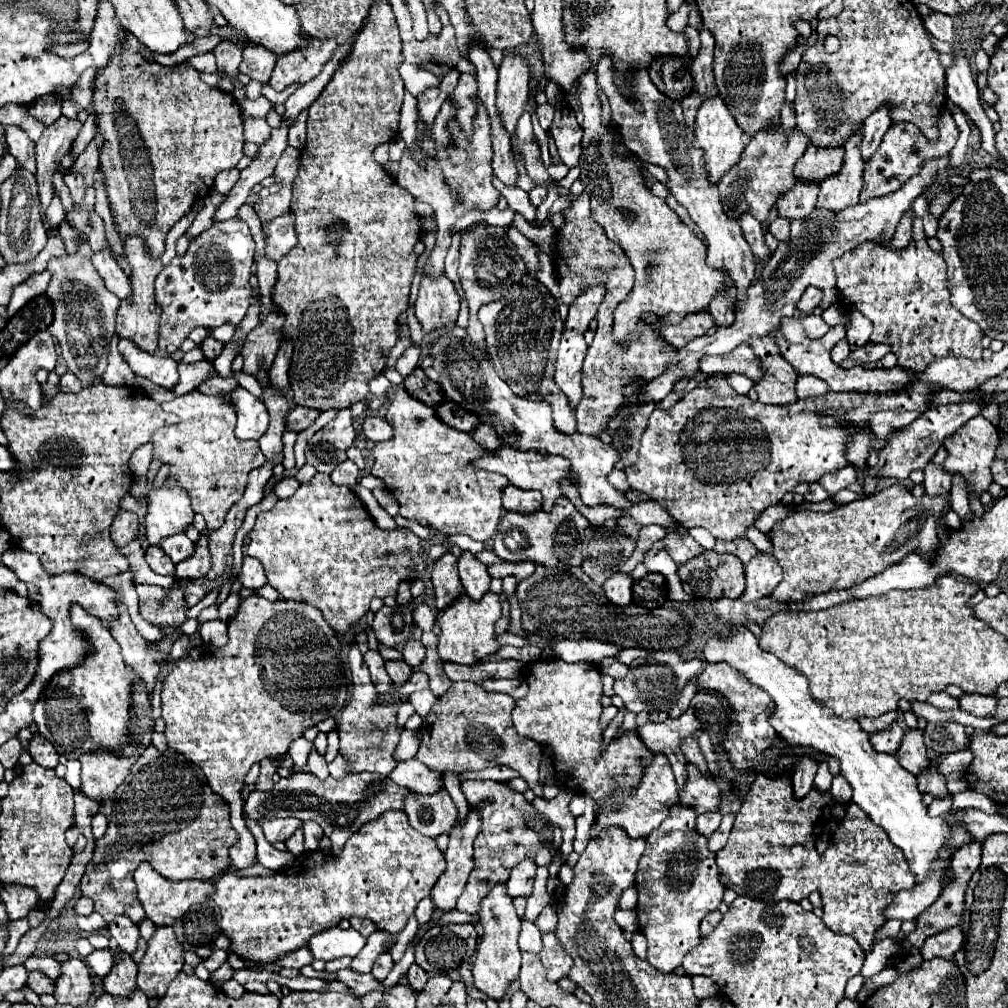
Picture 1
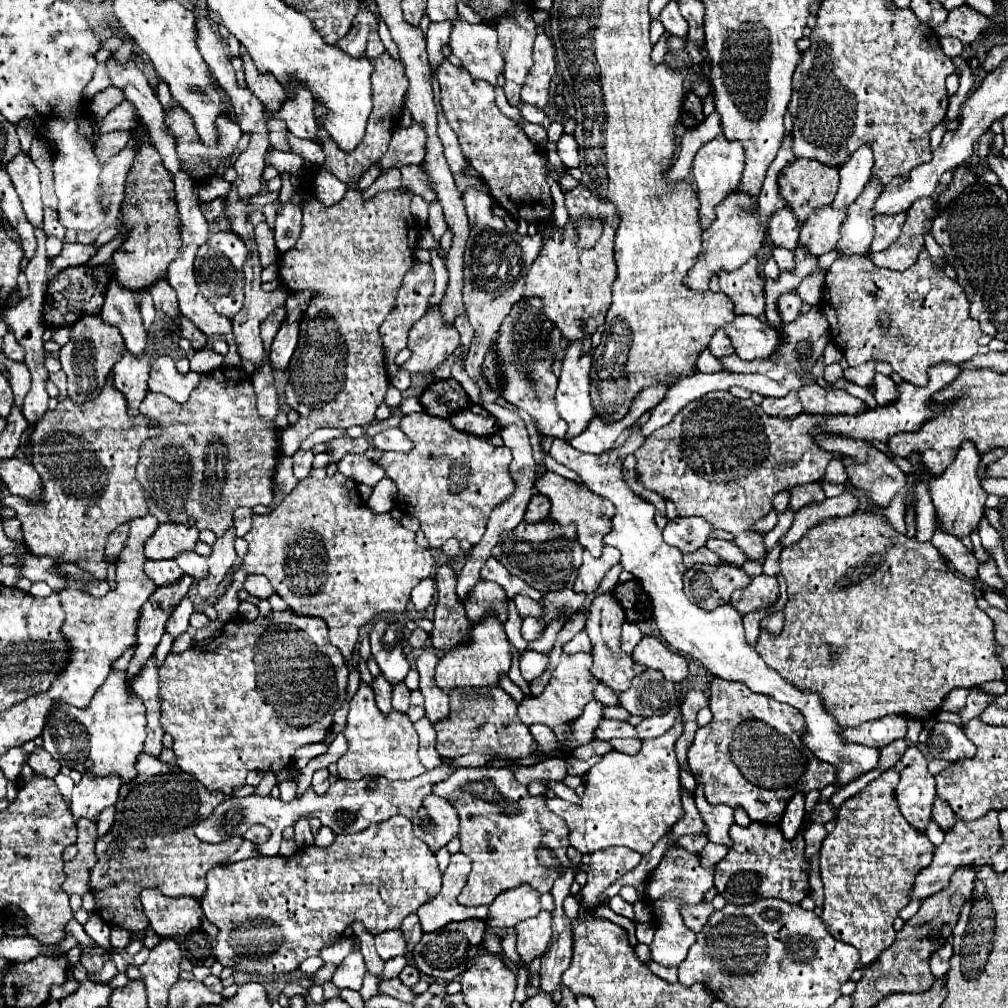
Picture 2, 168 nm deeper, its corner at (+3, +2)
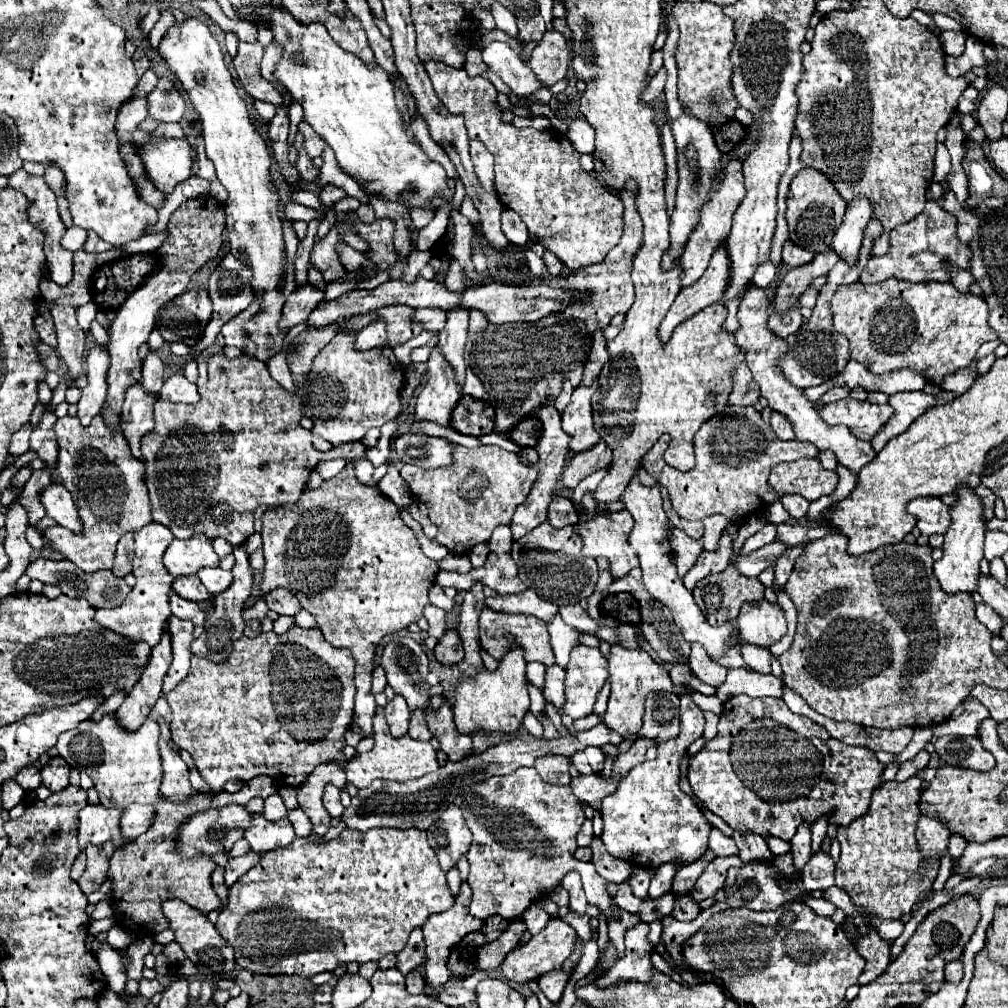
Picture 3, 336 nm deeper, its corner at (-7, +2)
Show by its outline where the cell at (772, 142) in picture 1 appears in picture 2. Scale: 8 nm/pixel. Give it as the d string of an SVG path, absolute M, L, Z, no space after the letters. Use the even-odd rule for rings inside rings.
M732 192L716 208L714 224L702 234L702 248L700 248L698 260L690 268L688 276L684 278L684 286L696 292L706 292L712 276L720 272L732 272L740 268L742 264L746 264L752 256L756 256L758 250L762 248L764 234L766 234L766 226L758 224L758 206L750 204L746 196L738 196L738 192Z

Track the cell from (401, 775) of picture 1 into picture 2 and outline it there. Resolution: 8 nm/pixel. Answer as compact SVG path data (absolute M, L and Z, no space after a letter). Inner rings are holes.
M460 768L448 780L434 786L434 794L446 798L460 816L460 852L472 860L472 872L468 876L468 884L458 896L458 904L462 906L490 906L494 898L506 890L512 890L520 884L528 884L540 894L550 892L552 882L568 868L578 872L578 868L568 860L568 826L564 818L556 816L544 804L546 796L530 796L528 788L520 784L514 776L514 770L504 768Z

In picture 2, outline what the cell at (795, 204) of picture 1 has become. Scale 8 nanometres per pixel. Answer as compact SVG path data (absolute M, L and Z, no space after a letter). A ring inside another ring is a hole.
M782 208L768 226L768 236L772 244L780 248L794 250L798 246L798 234L800 234L800 226L794 220L794 214L790 212L790 208Z

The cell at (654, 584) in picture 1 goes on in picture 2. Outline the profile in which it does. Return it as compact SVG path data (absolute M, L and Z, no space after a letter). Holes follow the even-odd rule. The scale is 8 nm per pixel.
M636 580L616 584L614 596L620 602L620 606L624 608L628 622L638 624L638 622L644 622L644 620L652 618L650 598L642 592L642 588L640 588L640 584Z

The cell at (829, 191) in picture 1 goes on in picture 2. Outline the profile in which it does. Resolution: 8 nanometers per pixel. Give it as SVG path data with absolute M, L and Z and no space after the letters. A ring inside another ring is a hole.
M826 206L824 212L814 212L806 224L802 224L798 244L806 248L810 256L822 256L840 240L840 224L846 212L834 212L834 206Z

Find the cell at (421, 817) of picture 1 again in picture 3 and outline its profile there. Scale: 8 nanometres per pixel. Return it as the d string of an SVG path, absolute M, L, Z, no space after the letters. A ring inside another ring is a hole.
M450 804L428 832L428 842L434 848L442 870L450 870L462 854L468 852L472 842L472 832L468 830L462 810L456 804Z

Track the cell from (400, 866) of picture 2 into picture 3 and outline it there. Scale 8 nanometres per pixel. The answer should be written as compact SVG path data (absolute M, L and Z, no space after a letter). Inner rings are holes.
M372 828L368 832L356 832L356 830L344 830L338 838L324 842L324 844L314 844L308 842L304 838L296 838L292 844L284 846L284 848L276 848L266 852L260 862L250 868L244 876L240 876L240 880L230 888L228 894L228 902L222 908L222 912L218 914L218 922L216 922L216 930L220 932L220 936L234 948L236 952L236 964L248 972L254 974L296 974L300 978L310 978L318 972L326 972L326 970L334 970L340 962L368 962L368 960L380 960L382 956L386 956L388 952L400 952L406 946L406 940L410 936L410 932L416 926L422 926L426 922L426 918L434 912L444 912L452 906L454 896L448 888L446 882L446 874L440 868L436 854L432 852L432 846L426 840L426 832L418 830L418 828L406 828L406 830L396 830L396 828Z

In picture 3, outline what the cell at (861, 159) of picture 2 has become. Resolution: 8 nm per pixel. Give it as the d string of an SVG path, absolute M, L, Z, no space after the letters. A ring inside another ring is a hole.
M858 196L856 200L852 200L852 204L846 206L842 226L836 230L836 236L832 240L832 248L840 254L840 258L848 262L858 260L862 230L868 224L870 216L872 216L872 204L868 204L864 196Z

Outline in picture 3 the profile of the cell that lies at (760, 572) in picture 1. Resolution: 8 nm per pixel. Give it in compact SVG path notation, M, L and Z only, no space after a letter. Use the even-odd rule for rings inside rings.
M766 598L744 604L736 624L746 642L764 648L770 648L786 634L786 614L782 606L768 602Z

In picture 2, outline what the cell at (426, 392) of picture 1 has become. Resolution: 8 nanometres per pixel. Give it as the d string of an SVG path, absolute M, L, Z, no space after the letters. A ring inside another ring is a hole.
M438 380L438 384L430 384L422 394L420 402L432 416L448 418L454 412L460 412L470 406L470 400L462 386L456 380Z

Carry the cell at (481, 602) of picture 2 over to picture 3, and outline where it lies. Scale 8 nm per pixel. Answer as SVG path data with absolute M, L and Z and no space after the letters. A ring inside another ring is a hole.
M488 606L482 608L480 614L480 646L494 656L496 660L500 660L504 656L504 652L512 646L512 644L520 644L524 648L524 658L526 662L542 662L546 666L554 664L554 654L550 648L550 634L546 630L546 622L528 614L508 614L508 612L496 612Z

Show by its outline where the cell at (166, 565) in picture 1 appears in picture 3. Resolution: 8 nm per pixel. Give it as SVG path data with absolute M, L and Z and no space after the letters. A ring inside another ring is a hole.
M182 576L182 578L174 578L172 582L172 590L192 602L202 602L212 598L212 594L208 594L208 590L202 586L202 582L196 576Z

